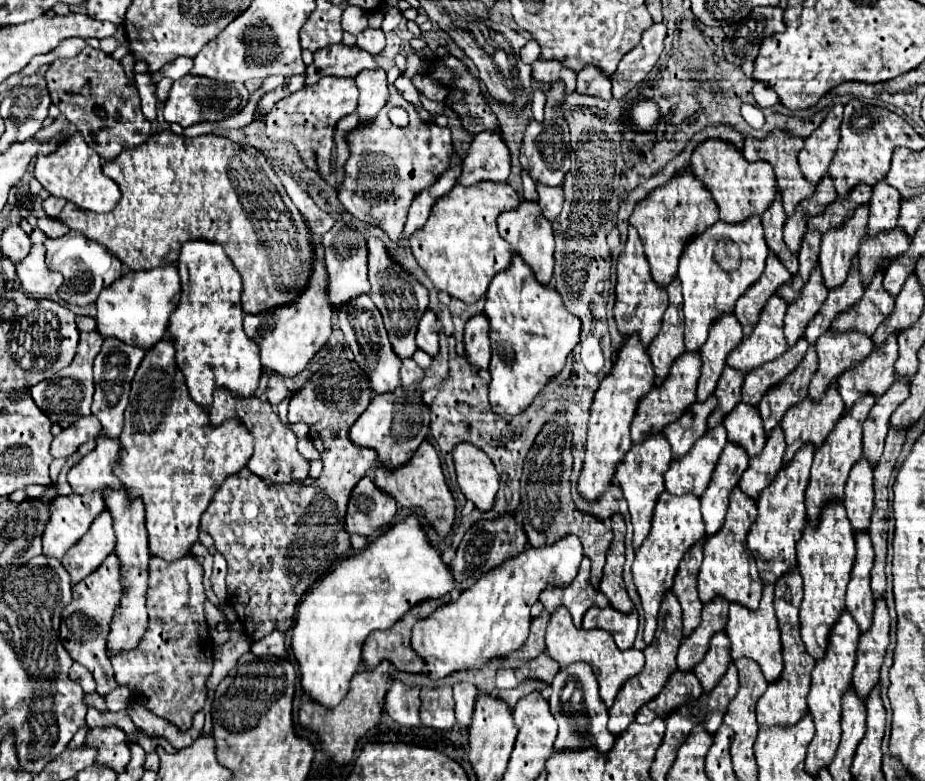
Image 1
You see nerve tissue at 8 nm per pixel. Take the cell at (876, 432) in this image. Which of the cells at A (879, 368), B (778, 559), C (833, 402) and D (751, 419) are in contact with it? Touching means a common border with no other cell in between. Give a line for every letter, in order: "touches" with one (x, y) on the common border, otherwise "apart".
A: touches (887, 389)
B: apart
C: apart
D: apart

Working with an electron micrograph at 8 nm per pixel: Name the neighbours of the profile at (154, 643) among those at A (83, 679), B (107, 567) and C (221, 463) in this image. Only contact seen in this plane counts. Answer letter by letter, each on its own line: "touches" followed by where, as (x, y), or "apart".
A: apart
B: touches (112, 668)
C: touches (170, 561)

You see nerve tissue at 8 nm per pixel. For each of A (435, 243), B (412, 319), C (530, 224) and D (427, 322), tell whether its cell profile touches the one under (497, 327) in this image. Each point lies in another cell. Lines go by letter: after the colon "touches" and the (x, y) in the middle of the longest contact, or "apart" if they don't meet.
A: touches (498, 273)
B: apart
C: touches (531, 270)
D: apart

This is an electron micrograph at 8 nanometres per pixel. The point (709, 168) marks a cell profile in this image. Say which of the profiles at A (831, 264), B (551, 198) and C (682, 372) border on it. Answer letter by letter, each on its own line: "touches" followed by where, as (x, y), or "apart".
A: apart
B: apart
C: apart

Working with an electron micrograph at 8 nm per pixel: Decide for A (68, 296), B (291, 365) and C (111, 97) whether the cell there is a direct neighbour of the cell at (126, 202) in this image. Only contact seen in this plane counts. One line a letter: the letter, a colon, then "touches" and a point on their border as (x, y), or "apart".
A: touches (102, 244)
B: touches (296, 297)
C: touches (126, 149)

